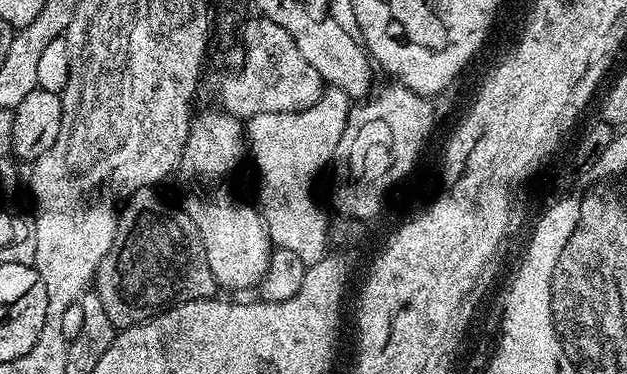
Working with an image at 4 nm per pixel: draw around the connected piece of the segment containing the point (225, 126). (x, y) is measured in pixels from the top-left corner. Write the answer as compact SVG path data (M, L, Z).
M215 109L200 117L198 114L192 120L177 170L179 185L183 188L181 208L197 223L197 231L201 231L216 286L251 289L255 285L256 288L271 265L271 236L258 208L235 194L235 172L243 157L245 161L244 122L231 113Z

